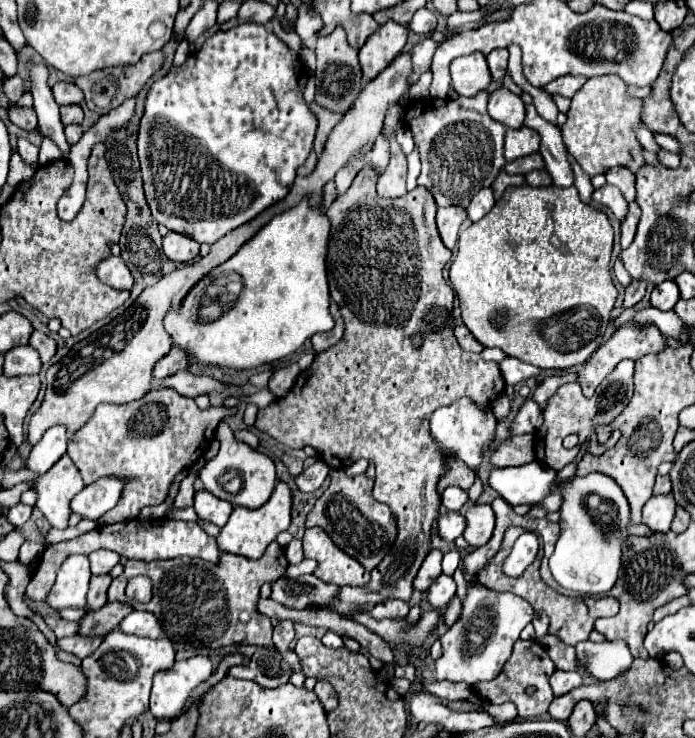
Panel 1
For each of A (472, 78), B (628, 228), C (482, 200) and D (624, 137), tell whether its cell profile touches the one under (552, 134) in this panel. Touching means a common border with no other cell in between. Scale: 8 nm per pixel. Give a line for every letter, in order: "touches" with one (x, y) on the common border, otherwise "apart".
A: apart
B: apart
C: apart
D: touches (563, 141)

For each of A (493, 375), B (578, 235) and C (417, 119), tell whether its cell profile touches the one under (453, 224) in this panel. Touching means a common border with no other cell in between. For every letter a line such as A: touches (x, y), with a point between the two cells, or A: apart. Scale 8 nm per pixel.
A: touches (438, 233)
B: touches (457, 240)
C: touches (452, 205)

